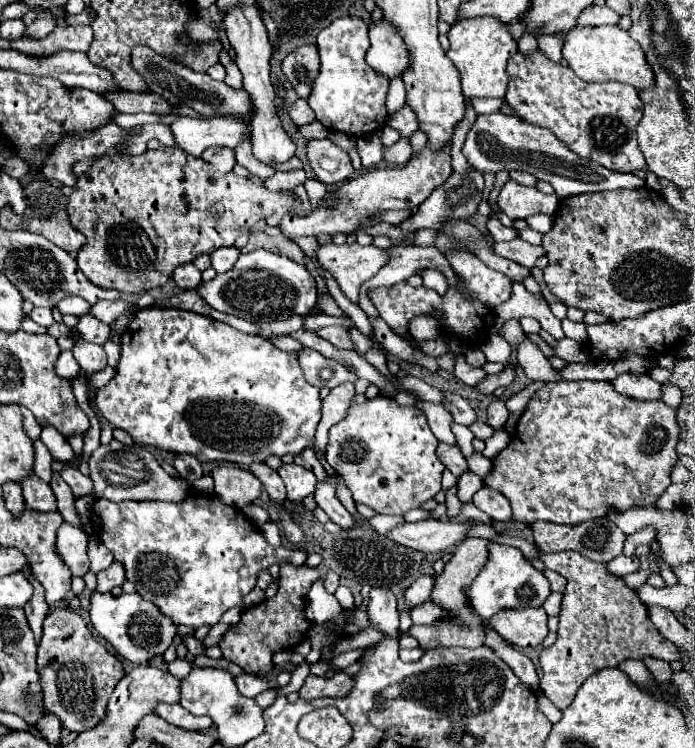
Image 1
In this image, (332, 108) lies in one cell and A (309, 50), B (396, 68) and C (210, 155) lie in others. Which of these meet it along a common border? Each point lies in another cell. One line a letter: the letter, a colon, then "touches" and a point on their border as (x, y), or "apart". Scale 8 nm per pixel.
A: touches (318, 70)
B: touches (366, 60)
C: apart

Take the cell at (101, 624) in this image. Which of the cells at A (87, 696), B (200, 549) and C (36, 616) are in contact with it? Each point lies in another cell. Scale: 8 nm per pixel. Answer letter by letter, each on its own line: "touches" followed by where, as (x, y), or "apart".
A: touches (120, 657)
B: touches (158, 608)
C: apart

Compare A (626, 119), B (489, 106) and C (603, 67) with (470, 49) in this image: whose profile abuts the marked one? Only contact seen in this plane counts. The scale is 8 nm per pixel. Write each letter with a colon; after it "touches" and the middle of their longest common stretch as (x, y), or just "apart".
A: touches (507, 73)
B: touches (487, 97)
C: apart

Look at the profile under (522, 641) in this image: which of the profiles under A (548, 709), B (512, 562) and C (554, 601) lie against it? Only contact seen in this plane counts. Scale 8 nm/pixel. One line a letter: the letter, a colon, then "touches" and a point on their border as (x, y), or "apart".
A: apart
B: touches (514, 609)
C: touches (544, 611)

